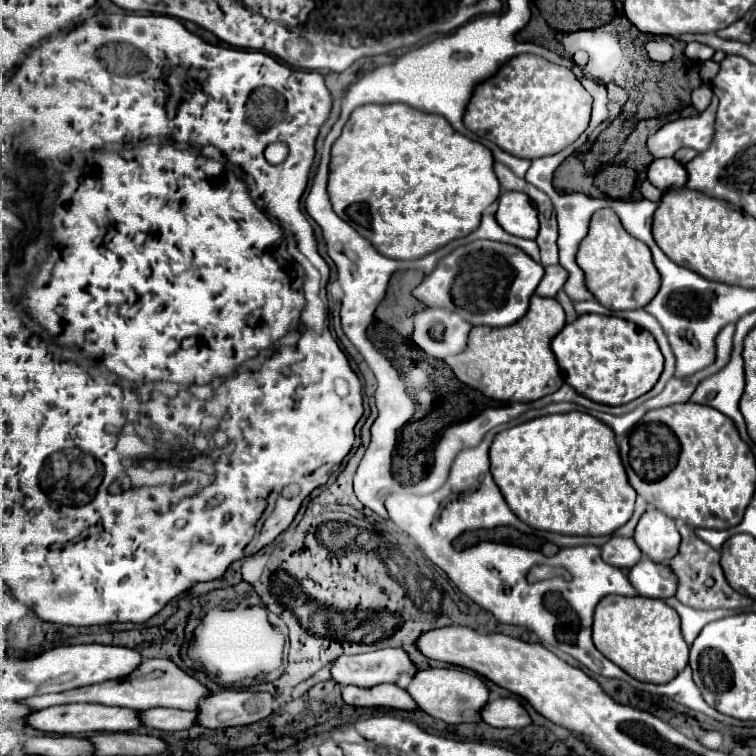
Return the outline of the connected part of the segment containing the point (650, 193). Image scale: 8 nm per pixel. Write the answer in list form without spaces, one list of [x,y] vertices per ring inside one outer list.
[[[648,180],[642,182],[640,192],[642,192],[644,198],[648,198],[648,200],[652,200],[652,202],[660,202],[660,198],[662,198],[662,192],[660,192],[656,186],[652,186]]]

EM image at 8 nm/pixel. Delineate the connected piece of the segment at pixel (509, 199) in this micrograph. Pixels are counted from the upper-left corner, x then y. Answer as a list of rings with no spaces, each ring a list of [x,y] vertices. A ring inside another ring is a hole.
[[[508,192],[500,198],[496,220],[498,224],[514,236],[536,238],[538,236],[538,214],[534,200],[524,192]]]

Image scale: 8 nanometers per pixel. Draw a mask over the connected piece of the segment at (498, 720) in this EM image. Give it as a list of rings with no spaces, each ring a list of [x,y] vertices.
[[[516,698],[490,700],[482,710],[482,718],[494,728],[526,728],[532,724],[528,712]]]

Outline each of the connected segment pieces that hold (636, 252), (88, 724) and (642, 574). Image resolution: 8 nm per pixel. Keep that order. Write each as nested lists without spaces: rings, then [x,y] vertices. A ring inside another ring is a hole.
[[[610,208],[598,210],[592,216],[588,236],[580,242],[576,264],[586,276],[588,290],[598,302],[602,302],[602,306],[610,310],[644,308],[660,288],[660,274],[652,262],[650,248],[644,242],[634,240]]]
[[[66,704],[66,706],[50,706],[44,710],[34,712],[30,718],[26,718],[26,724],[34,726],[42,732],[54,732],[54,734],[94,734],[94,732],[132,732],[142,728],[140,712],[138,710],[126,710],[126,708],[112,708],[102,704]]]
[[[642,558],[630,572],[628,578],[632,586],[638,590],[638,594],[648,598],[672,598],[678,590],[678,578],[674,578],[674,572],[668,564],[652,562],[650,558]]]

